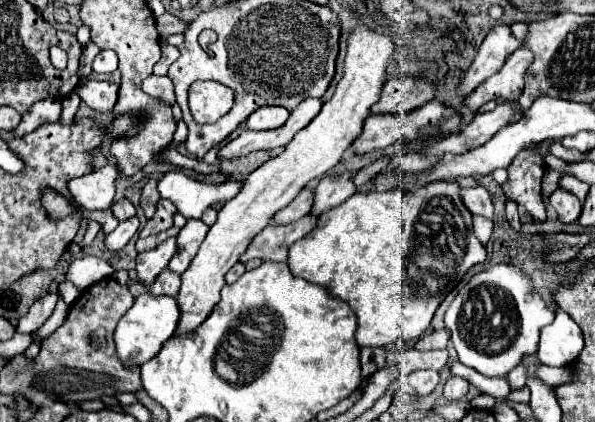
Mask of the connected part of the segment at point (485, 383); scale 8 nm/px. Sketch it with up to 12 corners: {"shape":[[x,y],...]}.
{"shape":[[459,361],[451,374],[465,378],[479,392],[497,400],[511,392],[505,378],[489,378]]}

